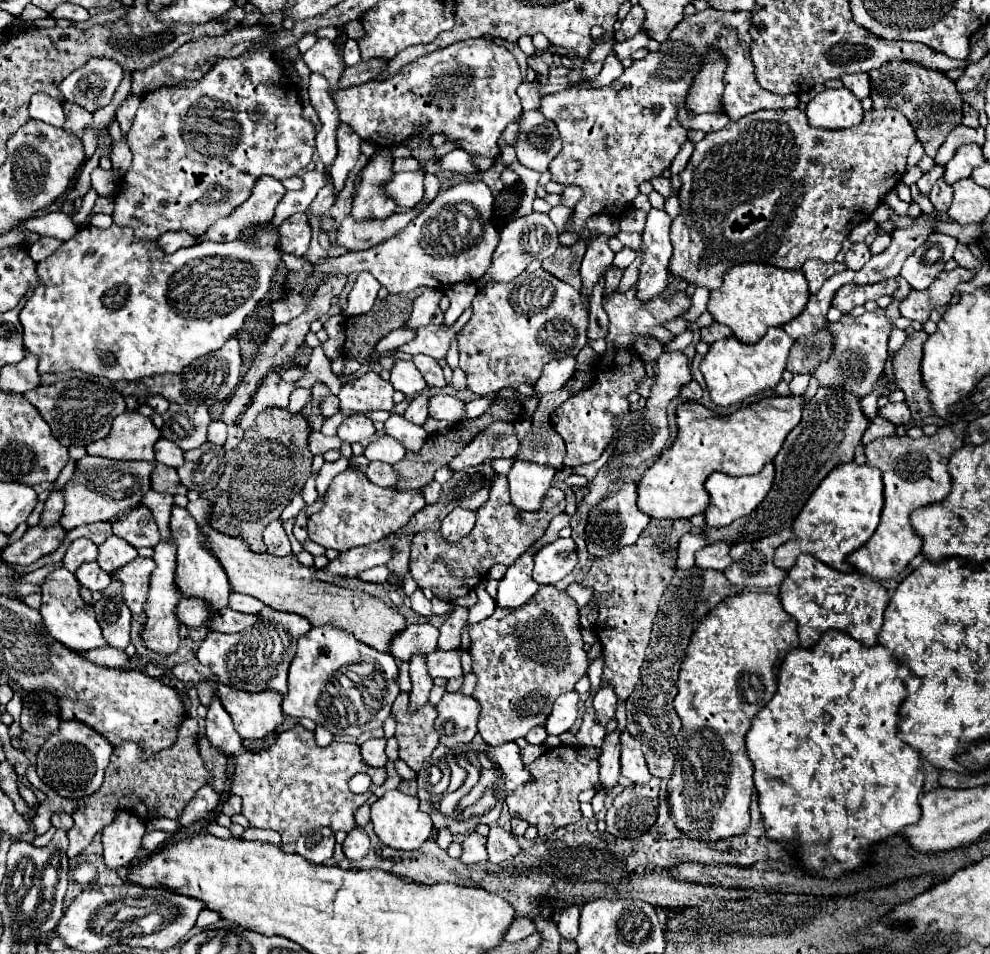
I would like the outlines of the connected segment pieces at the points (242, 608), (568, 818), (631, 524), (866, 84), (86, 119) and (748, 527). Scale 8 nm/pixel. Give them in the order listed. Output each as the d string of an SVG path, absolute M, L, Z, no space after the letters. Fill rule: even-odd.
M230 593L230 603L228 607L240 611L240 613L250 613L250 615L256 615L262 611L264 603L256 597L248 597L248 595L242 595L242 593Z
M554 747L548 749L542 757L528 765L528 771L534 775L534 781L528 785L518 787L512 795L506 797L510 815L528 821L530 825L538 827L538 835L550 835L558 827L576 823L580 813L578 795L586 789L594 789L600 783L598 775L598 749L594 747Z
M624 483L624 487L618 493L606 497L604 501L600 501L596 507L590 509L588 525L586 525L586 545L588 545L590 555L606 557L606 555L616 553L620 547L636 543L642 531L634 531L634 529L646 529L646 525L650 523L650 517L636 507L636 499L638 499L636 485ZM594 529L602 529L602 531L594 531Z
M862 73L862 75L842 75L842 83L858 99L870 97L870 79L868 79L868 73Z
M64 103L64 113L66 113L66 123L64 123L66 131L80 135L92 123L92 113L84 111L82 107L76 107L74 103Z
M820 387L818 393L810 399L810 403L804 407L802 421L790 431L788 439L784 441L780 453L774 459L776 479L770 493L760 503L760 513L754 511L752 515L736 519L734 523L724 525L720 529L704 529L702 535L706 537L706 543L712 545L716 541L726 541L730 545L736 545L742 541L756 541L768 537L782 529L790 529L804 503L822 483L822 479L834 467L854 461L854 449L860 443L866 427L868 419L860 409L860 401L852 393L840 387Z

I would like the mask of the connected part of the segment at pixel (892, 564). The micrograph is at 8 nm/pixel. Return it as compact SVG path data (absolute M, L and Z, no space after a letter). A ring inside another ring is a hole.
M956 423L954 427L940 427L936 435L932 437L920 437L920 439L910 439L908 435L892 435L892 437L882 437L882 439L876 439L872 443L866 445L866 463L870 467L876 467L882 471L882 481L884 481L884 509L882 509L882 519L880 519L880 525L878 529L874 531L874 535L868 539L868 543L864 547L860 547L858 551L854 551L850 557L848 557L848 563L856 567L856 571L862 571L874 579L892 579L896 577L898 573L902 573L908 565L908 561L912 557L916 557L920 553L920 547L922 547L922 539L912 531L910 527L910 513L916 509L916 507L922 507L922 505L930 505L930 503L938 503L942 501L950 489L952 489L952 477L946 469L946 463L948 463L948 457L966 445L964 437L966 437L966 429L968 429L968 423Z

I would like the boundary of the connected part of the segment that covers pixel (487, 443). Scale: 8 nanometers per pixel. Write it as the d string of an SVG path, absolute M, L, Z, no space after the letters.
M492 423L492 427L484 429L464 451L460 451L452 461L450 467L454 471L460 471L464 467L480 465L486 463L488 459L498 459L498 457L514 457L518 451L518 437L514 431L512 423Z

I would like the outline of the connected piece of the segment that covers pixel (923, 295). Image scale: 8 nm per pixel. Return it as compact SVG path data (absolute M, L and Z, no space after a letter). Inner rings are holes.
M962 267L954 271L942 271L938 279L924 291L910 291L910 295L900 303L900 313L908 319L926 323L930 311L936 307L946 307L956 293L956 285L962 281L970 281L974 277L972 271Z

